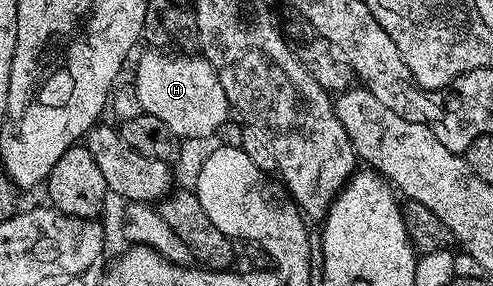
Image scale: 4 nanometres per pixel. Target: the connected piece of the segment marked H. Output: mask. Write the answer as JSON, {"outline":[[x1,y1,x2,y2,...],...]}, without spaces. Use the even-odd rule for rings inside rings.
{"outline":[[172,53,141,55,134,83,138,103,145,104,156,116,164,118,176,137,208,137,211,133,213,136,230,117,228,96,218,79,216,68,202,55]]}

